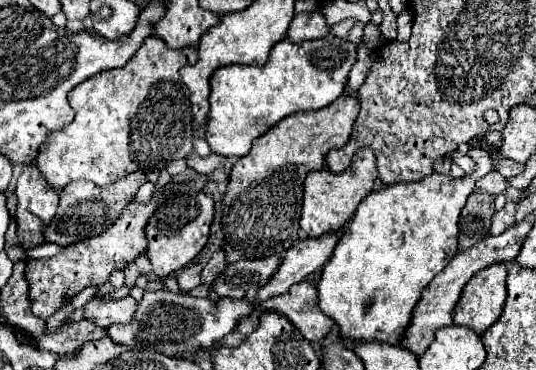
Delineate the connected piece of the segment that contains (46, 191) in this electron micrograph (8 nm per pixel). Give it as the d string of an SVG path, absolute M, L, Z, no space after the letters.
M32 164L24 166L16 182L16 196L18 196L18 210L16 210L16 224L18 224L18 240L30 248L44 242L44 224L50 224L52 216L56 214L58 206L58 192L42 180L42 174Z

